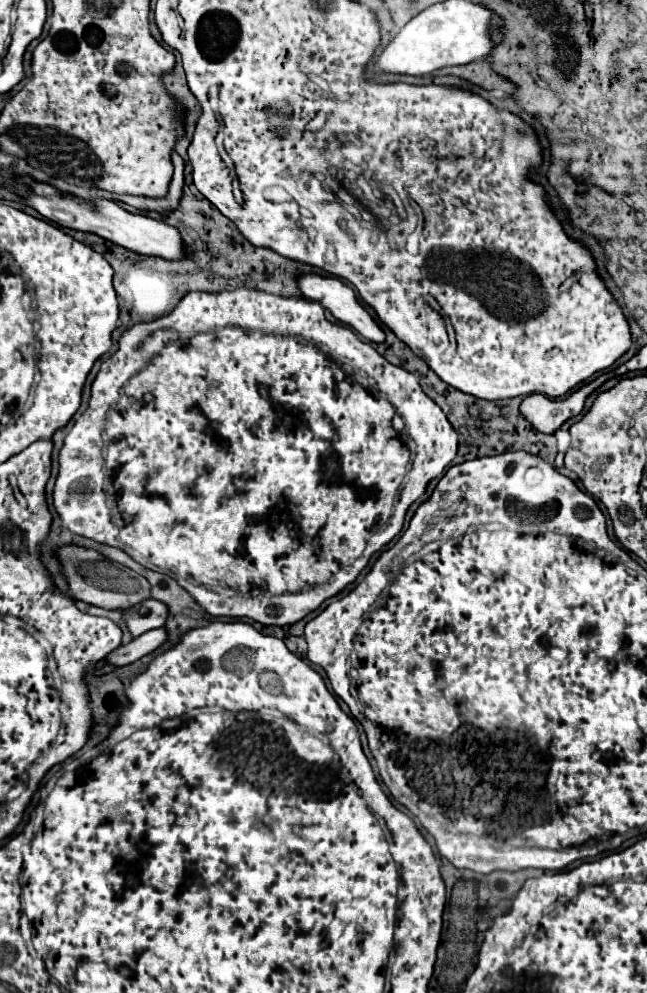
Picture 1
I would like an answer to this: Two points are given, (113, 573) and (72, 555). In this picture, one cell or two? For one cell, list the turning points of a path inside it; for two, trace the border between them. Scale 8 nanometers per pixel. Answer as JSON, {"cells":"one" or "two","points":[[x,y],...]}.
{"cells":"one","points":[[91,568]]}

